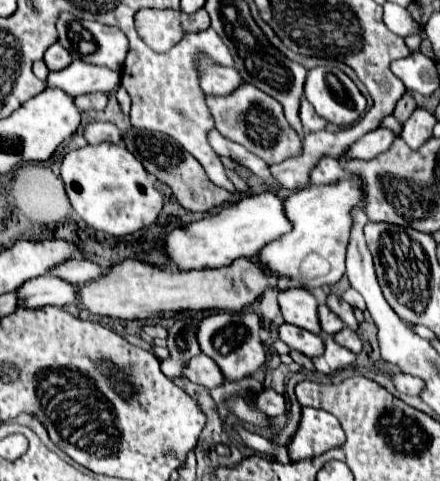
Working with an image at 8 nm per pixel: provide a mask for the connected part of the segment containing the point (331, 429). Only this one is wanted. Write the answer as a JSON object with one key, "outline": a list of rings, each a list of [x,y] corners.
{"outline":[[[303,408],[301,426],[288,445],[293,446],[293,460],[303,460],[321,456],[343,442],[345,432],[333,414],[317,408]]]}

